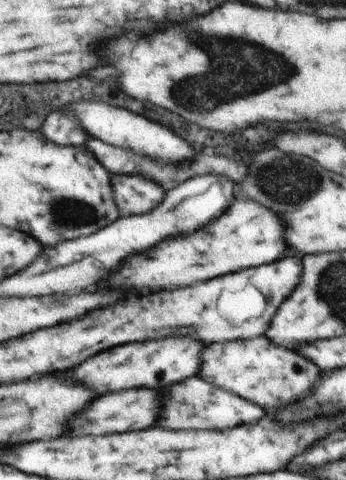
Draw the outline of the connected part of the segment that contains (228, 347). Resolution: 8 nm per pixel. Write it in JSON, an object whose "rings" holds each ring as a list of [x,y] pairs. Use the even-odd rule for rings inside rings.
{"rings":[[[258,337],[248,341],[228,341],[228,343],[210,343],[202,351],[200,377],[212,385],[236,393],[260,407],[278,409],[293,405],[292,401],[301,400],[310,393],[311,387],[319,381],[322,372],[308,358],[296,351],[276,347],[270,339]]]}

